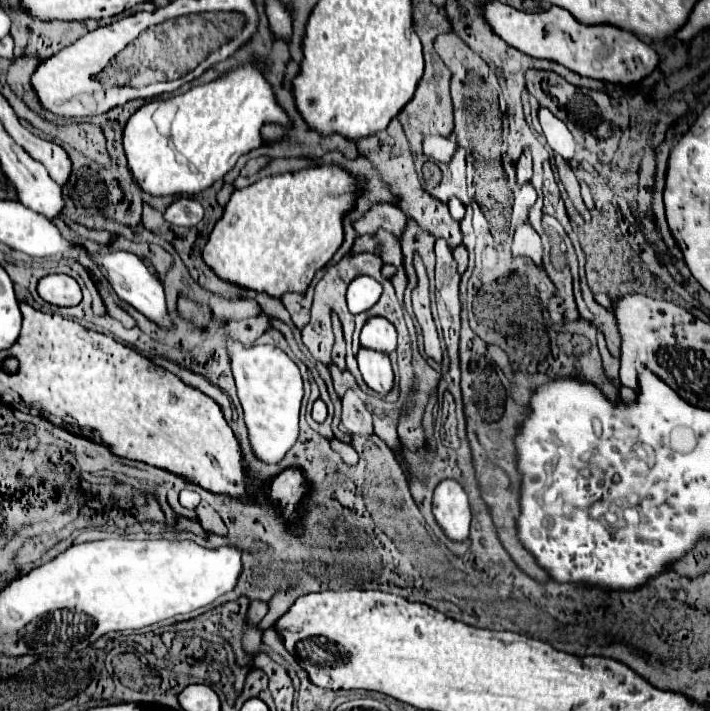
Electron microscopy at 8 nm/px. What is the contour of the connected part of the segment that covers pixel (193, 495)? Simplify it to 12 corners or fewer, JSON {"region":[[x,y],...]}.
{"region":[[180,491],[180,503],[188,509],[200,503],[196,491]]}

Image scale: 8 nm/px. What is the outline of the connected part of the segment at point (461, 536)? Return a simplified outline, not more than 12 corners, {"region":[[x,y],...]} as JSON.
{"region":[[460,483],[436,487],[432,513],[448,539],[470,537],[470,507]]}

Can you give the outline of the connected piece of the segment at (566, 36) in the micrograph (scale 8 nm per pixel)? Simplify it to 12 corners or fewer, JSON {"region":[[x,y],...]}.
{"region":[[486,3],[492,31],[578,75],[628,85],[658,65],[630,31],[562,7]]}

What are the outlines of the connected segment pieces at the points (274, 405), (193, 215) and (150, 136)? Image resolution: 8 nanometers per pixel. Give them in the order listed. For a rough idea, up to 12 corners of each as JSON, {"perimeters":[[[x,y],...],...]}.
{"perimeters":[[[226,339],[248,439],[278,463],[298,439],[302,377],[274,345]],[[178,197],[164,211],[172,225],[194,227],[204,217],[192,197]],[[268,61],[128,119],[124,151],[152,195],[196,195],[292,127]]]}

